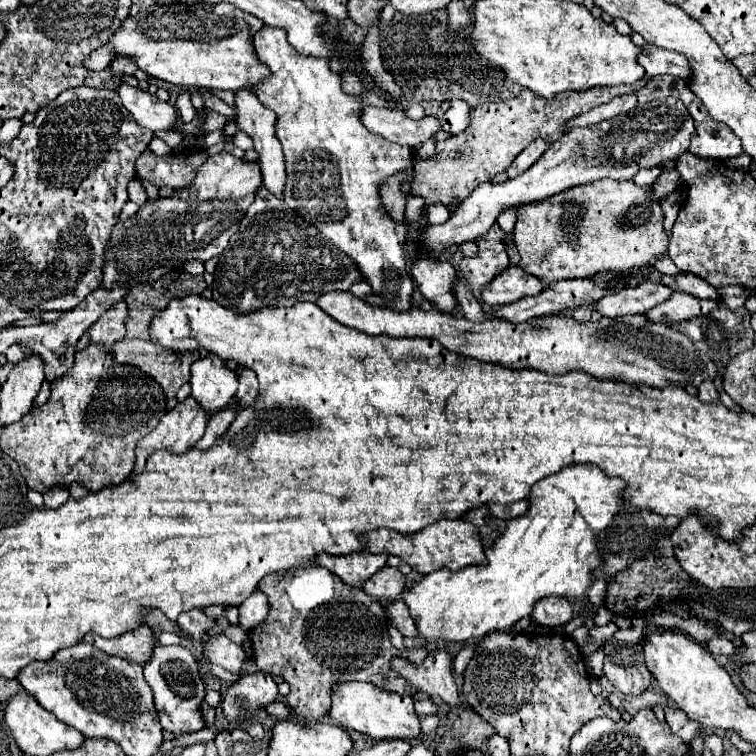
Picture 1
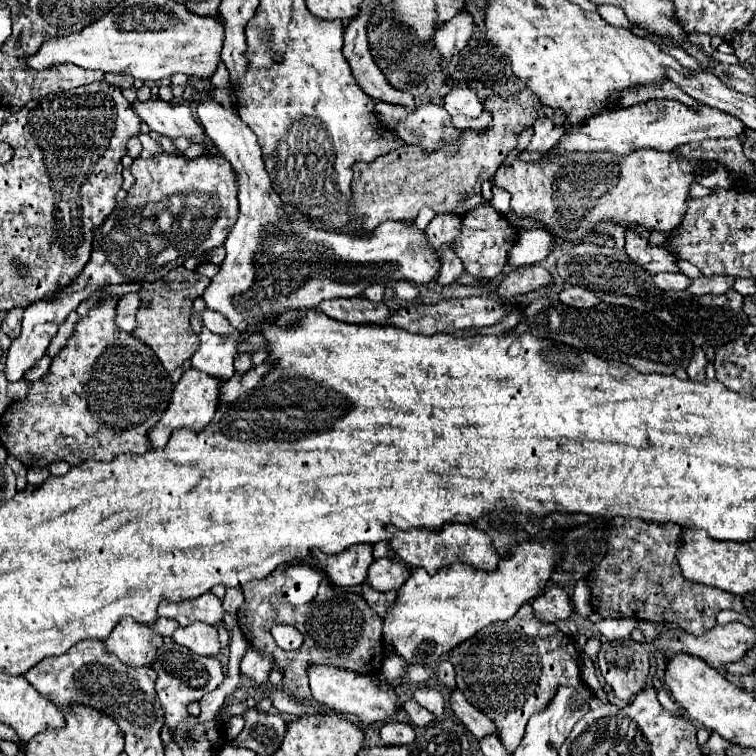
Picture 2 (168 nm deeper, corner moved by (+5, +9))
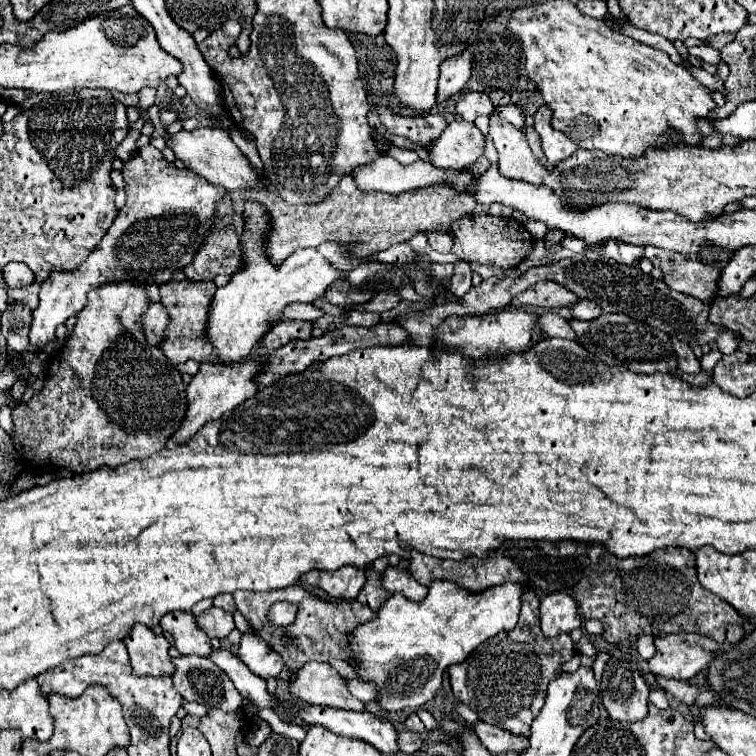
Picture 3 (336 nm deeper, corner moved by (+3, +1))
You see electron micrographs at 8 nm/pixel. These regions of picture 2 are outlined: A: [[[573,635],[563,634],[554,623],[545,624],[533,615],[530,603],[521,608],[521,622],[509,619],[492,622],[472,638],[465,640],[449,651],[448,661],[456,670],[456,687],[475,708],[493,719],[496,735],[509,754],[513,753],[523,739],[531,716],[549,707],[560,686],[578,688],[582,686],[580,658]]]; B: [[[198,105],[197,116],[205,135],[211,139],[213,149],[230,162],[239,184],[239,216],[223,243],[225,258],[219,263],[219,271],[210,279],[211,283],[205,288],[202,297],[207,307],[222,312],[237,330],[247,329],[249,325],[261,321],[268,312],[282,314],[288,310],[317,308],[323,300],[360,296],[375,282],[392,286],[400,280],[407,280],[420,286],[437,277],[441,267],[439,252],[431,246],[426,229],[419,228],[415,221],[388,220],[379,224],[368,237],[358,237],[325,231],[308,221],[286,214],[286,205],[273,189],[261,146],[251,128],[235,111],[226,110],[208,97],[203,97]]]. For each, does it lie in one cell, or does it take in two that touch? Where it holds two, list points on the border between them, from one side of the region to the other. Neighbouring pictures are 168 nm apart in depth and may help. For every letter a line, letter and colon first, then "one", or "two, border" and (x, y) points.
A: one
B: one

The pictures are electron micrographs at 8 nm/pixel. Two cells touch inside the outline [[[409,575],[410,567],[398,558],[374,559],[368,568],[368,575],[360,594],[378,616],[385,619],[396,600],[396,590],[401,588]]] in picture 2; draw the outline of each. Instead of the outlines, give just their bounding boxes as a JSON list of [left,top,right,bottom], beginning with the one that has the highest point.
[[366,558,410,592],[360,581,396,619]]

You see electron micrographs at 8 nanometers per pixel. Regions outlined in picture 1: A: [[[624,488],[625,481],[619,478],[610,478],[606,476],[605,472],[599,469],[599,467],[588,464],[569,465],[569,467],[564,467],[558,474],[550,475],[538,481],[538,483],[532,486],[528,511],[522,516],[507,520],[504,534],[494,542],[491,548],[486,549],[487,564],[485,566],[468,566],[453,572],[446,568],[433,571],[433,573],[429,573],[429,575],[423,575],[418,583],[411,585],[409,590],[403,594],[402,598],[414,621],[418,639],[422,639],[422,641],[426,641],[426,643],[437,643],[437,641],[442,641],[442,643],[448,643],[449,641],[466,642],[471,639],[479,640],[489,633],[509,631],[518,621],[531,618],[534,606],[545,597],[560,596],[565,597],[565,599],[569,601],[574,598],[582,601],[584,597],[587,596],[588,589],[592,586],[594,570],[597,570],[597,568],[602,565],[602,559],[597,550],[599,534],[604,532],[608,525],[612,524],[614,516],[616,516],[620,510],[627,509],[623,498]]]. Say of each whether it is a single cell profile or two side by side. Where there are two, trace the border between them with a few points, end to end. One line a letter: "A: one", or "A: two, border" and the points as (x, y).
A: one

